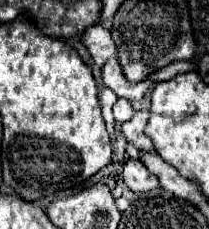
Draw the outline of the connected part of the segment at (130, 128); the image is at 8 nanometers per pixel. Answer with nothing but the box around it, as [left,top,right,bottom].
[122,109,154,151]

